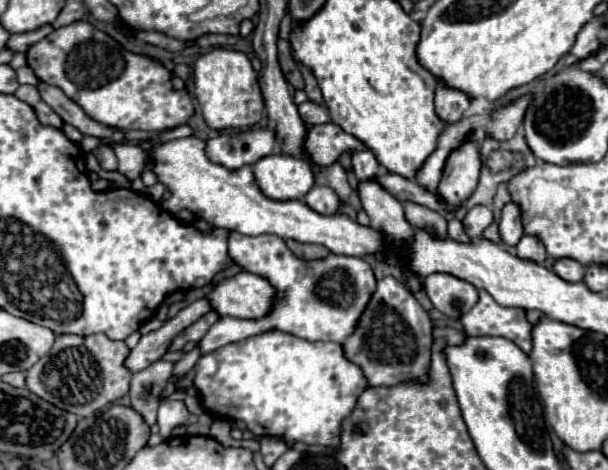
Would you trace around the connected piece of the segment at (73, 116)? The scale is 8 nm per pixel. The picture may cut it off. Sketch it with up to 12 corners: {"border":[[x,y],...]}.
{"border":[[38,84],[42,100],[82,134],[124,142],[72,102],[60,88]]}

